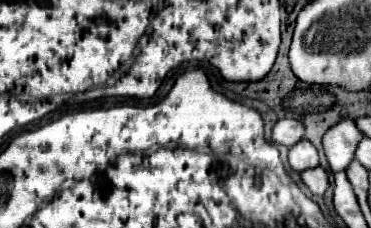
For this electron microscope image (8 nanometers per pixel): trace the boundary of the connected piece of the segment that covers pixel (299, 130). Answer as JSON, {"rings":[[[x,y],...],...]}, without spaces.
{"rings":[[[295,118],[279,120],[275,124],[273,136],[271,136],[271,140],[275,144],[283,144],[283,146],[295,146],[303,138],[305,138],[305,126],[301,120],[295,120]]]}

